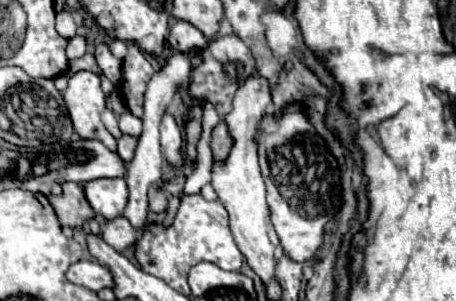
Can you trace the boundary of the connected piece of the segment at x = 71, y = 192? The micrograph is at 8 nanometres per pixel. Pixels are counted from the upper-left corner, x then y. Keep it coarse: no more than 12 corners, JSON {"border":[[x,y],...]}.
{"border":[[63,184],[49,200],[61,226],[83,228],[95,218],[79,184]]}

